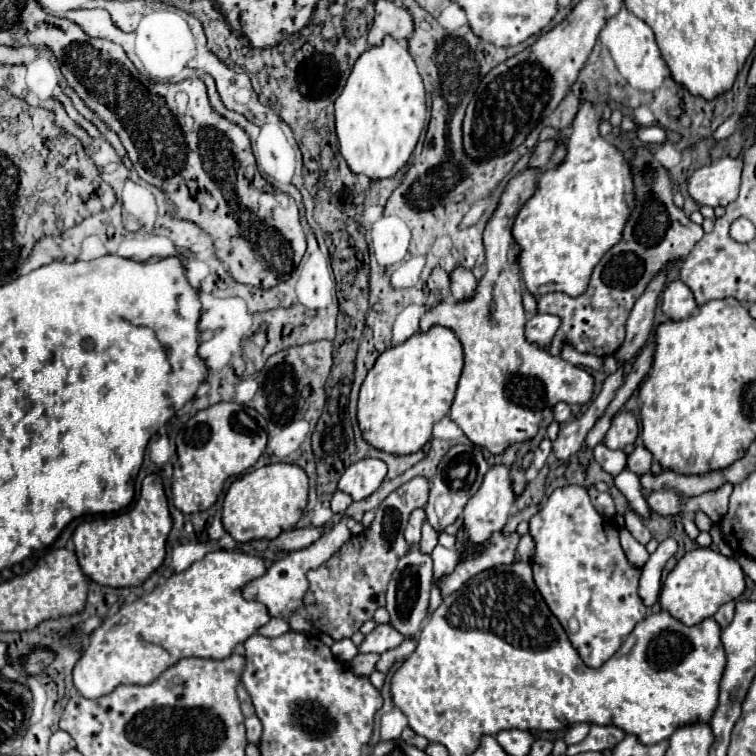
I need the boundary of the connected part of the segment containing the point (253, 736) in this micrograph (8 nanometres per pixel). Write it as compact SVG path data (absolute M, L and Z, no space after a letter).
M258 716L246 718L246 734L248 734L248 742L254 742L254 744L260 742L260 736L262 736L262 722L258 720Z

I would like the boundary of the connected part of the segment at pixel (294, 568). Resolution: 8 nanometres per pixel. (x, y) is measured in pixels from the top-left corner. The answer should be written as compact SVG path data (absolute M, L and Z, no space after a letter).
M342 516L340 522L334 524L328 532L324 532L314 544L310 544L308 548L302 548L302 550L294 550L288 556L284 556L282 560L274 562L262 578L256 578L256 580L252 580L250 584L244 586L244 590L242 590L244 592L244 598L246 600L258 600L258 602L262 602L268 608L270 616L288 620L290 618L290 612L294 612L294 610L298 610L302 606L302 598L304 598L304 594L308 590L306 572L310 568L318 568L326 560L330 560L330 556L336 550L340 550L340 546L352 536L352 532L348 528L348 520L350 520L350 516Z

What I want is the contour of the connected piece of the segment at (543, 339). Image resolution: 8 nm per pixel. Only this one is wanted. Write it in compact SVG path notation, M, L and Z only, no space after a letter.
M534 314L526 322L526 340L538 346L548 346L560 326L560 318L554 314Z

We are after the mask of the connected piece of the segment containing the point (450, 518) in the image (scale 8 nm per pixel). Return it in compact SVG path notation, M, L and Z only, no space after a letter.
M458 444L458 446L448 450L448 454L438 464L438 476L434 476L432 482L430 482L430 500L426 504L428 522L438 534L444 532L446 526L454 524L454 520L458 516L462 516L466 502L478 492L486 472L488 472L488 464L486 464L482 450L478 446Z

